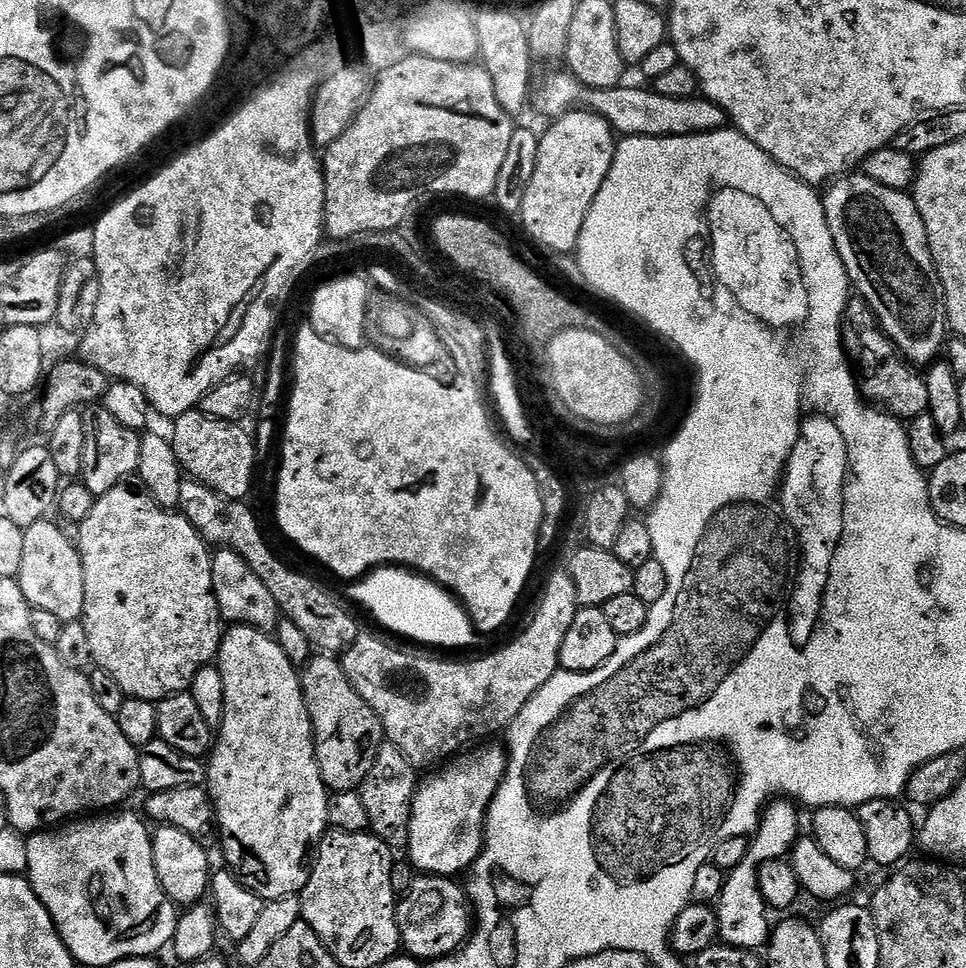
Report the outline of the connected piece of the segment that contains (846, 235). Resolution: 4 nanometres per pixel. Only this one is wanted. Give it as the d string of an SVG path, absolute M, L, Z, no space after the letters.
M845 174L831 181L826 191L822 196L826 222L830 226L830 234L834 234L834 246L846 266L851 287L870 302L882 330L896 343L897 350L909 365L927 366L933 363L945 347L949 335L948 319L942 282L930 254L926 226L922 226L918 206L907 191L878 186L878 182L863 174Z

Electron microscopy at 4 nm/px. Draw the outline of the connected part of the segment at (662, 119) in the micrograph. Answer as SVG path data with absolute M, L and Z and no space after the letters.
M562 69L554 70L537 81L533 94L530 98L532 108L548 120L564 116L568 111L584 107L591 112L597 113L609 125L613 131L622 136L689 136L704 132L721 131L728 122L725 112L714 102L710 102L703 96L695 96L690 99L669 98L666 95L658 94L654 88L636 88L621 84L618 87L592 88L587 87L571 72Z

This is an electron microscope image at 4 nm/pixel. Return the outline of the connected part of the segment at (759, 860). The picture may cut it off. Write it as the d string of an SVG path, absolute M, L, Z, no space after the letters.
M784 798L771 801L761 813L760 824L749 841L746 858L727 873L722 894L715 907L719 939L723 943L752 951L763 949L767 945L772 922L768 920L768 907L758 890L756 874L766 862L785 859L791 853L802 832L797 811L799 809L793 801Z

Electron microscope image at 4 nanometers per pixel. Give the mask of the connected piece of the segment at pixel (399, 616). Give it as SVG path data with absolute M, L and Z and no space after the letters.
M381 566L357 579L351 588L353 598L366 611L372 612L378 623L393 628L400 636L409 636L420 644L433 644L436 648L468 648L478 639L476 625L472 623L472 617L464 611L463 604L447 588L415 570L404 566Z

